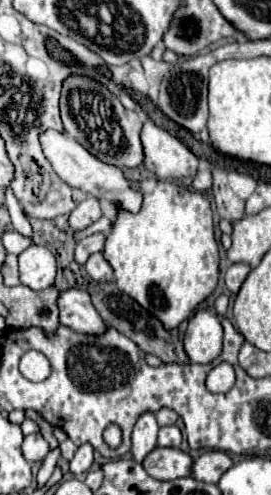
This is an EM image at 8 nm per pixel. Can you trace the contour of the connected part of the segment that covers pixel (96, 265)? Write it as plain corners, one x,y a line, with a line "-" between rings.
93,253
83,267
85,267
85,271
87,271
97,283
107,283
107,281
113,279
113,269
111,269
111,265
105,261
103,253

